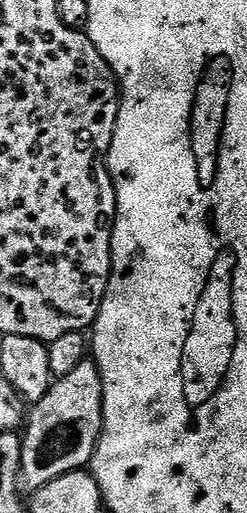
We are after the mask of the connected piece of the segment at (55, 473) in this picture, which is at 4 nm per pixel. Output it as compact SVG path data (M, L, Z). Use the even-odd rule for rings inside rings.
M88 357L73 373L58 376L49 393L30 408L25 419L22 482L34 489L49 485L70 471L82 471L95 456L103 432L103 382L94 358ZM27 431L27 432L26 432Z

